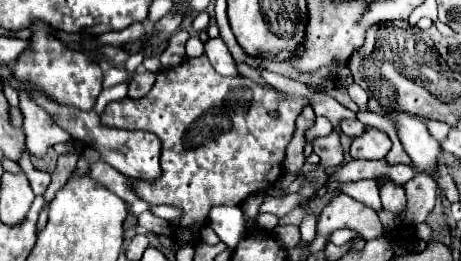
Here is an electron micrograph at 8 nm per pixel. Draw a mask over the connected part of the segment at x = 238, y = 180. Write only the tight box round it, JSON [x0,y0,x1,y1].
[102,55,308,242]

